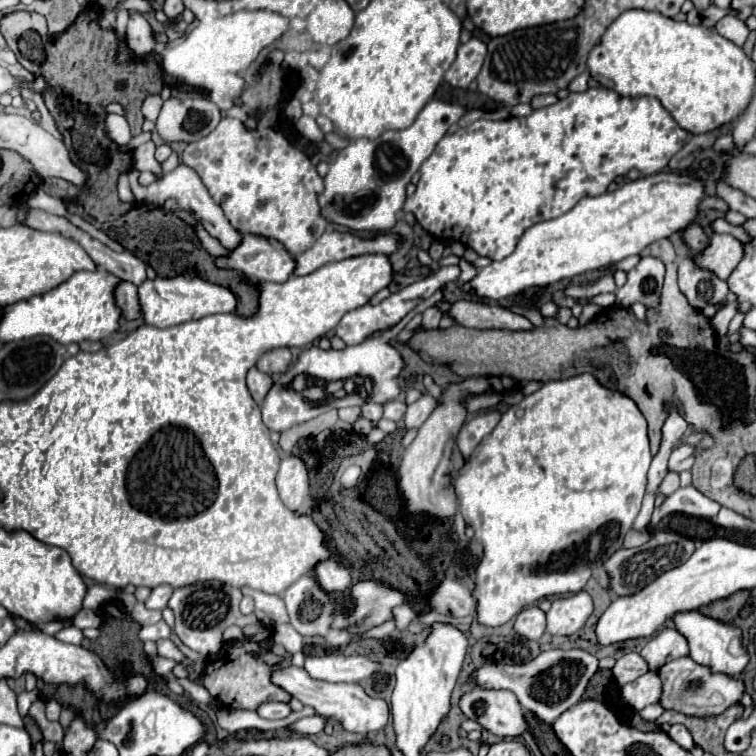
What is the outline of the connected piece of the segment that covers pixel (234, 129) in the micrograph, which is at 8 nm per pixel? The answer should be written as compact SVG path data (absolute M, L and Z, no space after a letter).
M223 117L213 133L185 147L181 161L197 171L213 201L241 233L279 241L291 255L299 255L327 229L317 205L323 179L309 157L279 131L251 131L239 119Z

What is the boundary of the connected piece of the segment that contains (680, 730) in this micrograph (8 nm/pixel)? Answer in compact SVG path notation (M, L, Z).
M671 725L671 729L669 729L667 735L669 735L675 743L679 743L683 749L687 749L687 751L691 751L691 749L695 747L689 731L687 731L683 725Z

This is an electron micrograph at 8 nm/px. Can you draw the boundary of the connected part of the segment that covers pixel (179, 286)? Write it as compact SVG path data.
M177 275L173 279L163 279L163 277L157 277L153 281L147 279L139 287L139 301L141 301L145 323L155 327L173 327L173 325L201 319L213 313L233 313L237 303L235 295L227 287L203 281L199 277L187 279L183 275Z

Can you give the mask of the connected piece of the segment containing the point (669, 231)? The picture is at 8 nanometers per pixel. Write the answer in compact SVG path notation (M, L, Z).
M665 171L639 177L599 197L583 197L565 215L529 227L509 257L491 261L479 269L471 281L461 285L461 291L469 293L473 289L481 299L499 301L527 289L569 281L575 275L619 263L629 255L639 255L649 243L669 237L695 221L701 197L703 185L699 179Z

